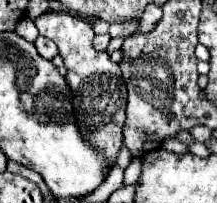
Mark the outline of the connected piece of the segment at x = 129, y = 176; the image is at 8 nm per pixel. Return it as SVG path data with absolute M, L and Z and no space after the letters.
M132 159L132 163L124 171L124 185L132 185L140 179L142 173L142 159Z

